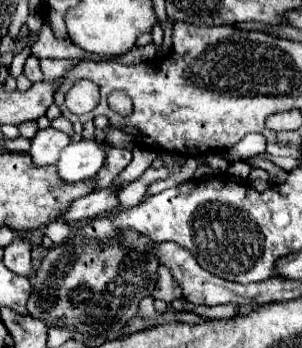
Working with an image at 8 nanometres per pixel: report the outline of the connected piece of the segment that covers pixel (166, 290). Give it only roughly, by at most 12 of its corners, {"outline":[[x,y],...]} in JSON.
{"outline":[[160,266],[154,298],[172,302],[182,296],[180,284]]}

